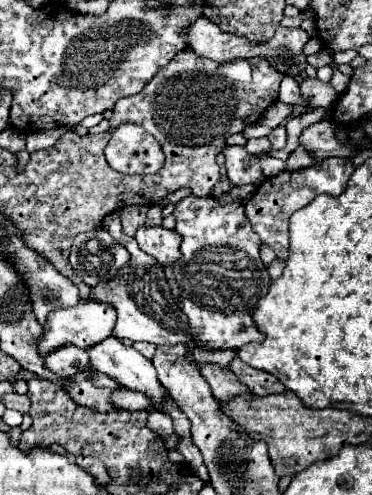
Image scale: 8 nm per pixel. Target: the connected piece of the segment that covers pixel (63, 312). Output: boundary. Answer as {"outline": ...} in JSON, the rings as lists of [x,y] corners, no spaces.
{"outline":[[[80,300],[72,308],[56,308],[56,310],[52,310],[48,314],[48,320],[44,324],[44,332],[38,338],[38,352],[42,356],[46,356],[52,350],[58,350],[58,348],[62,348],[66,344],[88,350],[88,348],[100,344],[102,340],[106,340],[112,334],[114,324],[116,324],[116,310],[112,310],[112,306],[102,306],[100,302]]]}

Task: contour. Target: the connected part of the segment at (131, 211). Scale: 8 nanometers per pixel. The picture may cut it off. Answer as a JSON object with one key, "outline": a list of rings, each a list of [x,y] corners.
{"outline":[[[130,206],[130,208],[124,208],[120,212],[120,220],[122,220],[122,230],[126,236],[134,236],[136,230],[144,224],[144,218],[146,218],[146,206]]]}

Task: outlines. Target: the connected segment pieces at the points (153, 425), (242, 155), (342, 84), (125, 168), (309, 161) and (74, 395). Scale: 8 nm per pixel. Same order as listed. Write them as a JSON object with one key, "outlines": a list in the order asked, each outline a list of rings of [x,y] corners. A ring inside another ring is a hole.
{"outlines":[[[[146,408],[146,412],[148,412],[146,426],[164,440],[166,450],[174,450],[178,446],[178,436],[172,430],[172,418],[156,408]]],[[[226,146],[226,176],[232,186],[246,186],[246,184],[260,184],[266,176],[262,172],[260,160],[254,154],[248,154],[242,146]]],[[[335,66],[334,74],[329,81],[329,84],[338,92],[338,95],[342,95],[345,92],[349,82],[350,77],[342,74]]],[[[122,122],[104,148],[108,164],[120,174],[156,174],[164,166],[160,144],[138,124]]],[[[300,146],[294,154],[290,154],[290,158],[286,160],[288,170],[300,170],[300,168],[308,168],[314,164],[314,158]]],[[[84,372],[74,374],[70,378],[68,386],[62,386],[66,390],[66,394],[78,404],[78,406],[86,406],[92,410],[110,410],[114,408],[112,404],[108,404],[110,394],[114,392],[112,388],[96,388],[92,382],[88,382],[84,378]]]]}

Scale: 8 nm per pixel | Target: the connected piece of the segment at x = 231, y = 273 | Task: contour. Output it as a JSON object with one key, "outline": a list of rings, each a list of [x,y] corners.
{"outline":[[[188,196],[176,204],[176,232],[182,236],[182,260],[178,264],[168,264],[166,280],[172,288],[172,296],[180,310],[188,316],[190,336],[196,346],[206,350],[240,350],[248,342],[262,342],[264,336],[256,330],[252,314],[258,300],[270,288],[270,276],[260,260],[260,238],[252,230],[248,218],[244,218],[244,206],[238,202],[218,204],[212,196]]]}

